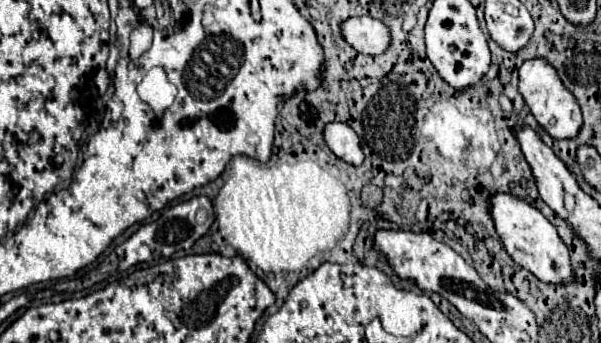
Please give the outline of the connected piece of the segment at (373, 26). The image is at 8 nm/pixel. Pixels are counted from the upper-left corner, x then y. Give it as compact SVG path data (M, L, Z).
M371 16L349 18L341 30L345 40L361 54L383 54L391 46L391 32L383 22Z

